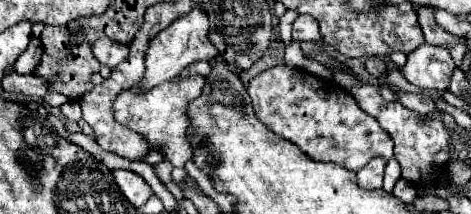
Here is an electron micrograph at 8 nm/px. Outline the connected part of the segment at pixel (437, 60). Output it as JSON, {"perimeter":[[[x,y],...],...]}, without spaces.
{"perimeter":[[[422,44],[418,50],[408,54],[408,62],[402,68],[404,78],[420,88],[446,90],[452,78],[454,62],[446,48]]]}

